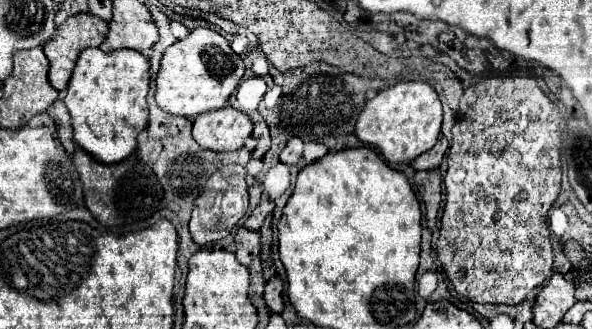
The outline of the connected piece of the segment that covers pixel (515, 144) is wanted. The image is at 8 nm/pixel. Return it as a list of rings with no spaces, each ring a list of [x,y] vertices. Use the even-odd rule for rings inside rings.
[[[486,77],[486,79],[482,79],[480,83],[470,85],[470,87],[464,91],[464,95],[462,95],[462,99],[460,99],[460,111],[458,111],[458,115],[456,115],[456,125],[454,125],[454,129],[452,129],[452,147],[450,147],[450,153],[448,153],[448,171],[446,171],[446,177],[444,177],[444,185],[446,185],[446,205],[444,205],[444,213],[442,213],[442,221],[440,221],[442,227],[440,227],[438,247],[436,247],[438,259],[440,259],[442,267],[444,267],[444,271],[448,273],[450,281],[454,283],[454,287],[456,287],[456,291],[458,291],[460,295],[464,295],[464,297],[468,297],[468,299],[472,299],[472,301],[476,301],[476,303],[506,303],[506,305],[516,305],[516,303],[524,301],[526,295],[528,295],[534,287],[540,287],[540,285],[552,275],[552,245],[550,245],[550,239],[548,239],[550,231],[548,231],[548,223],[546,223],[546,221],[548,221],[548,209],[552,207],[552,203],[556,201],[556,197],[558,197],[558,193],[560,193],[560,179],[562,179],[562,163],[560,163],[562,129],[564,129],[564,127],[562,127],[562,119],[560,119],[560,109],[542,93],[542,89],[538,87],[536,79],[532,79],[532,77]]]

